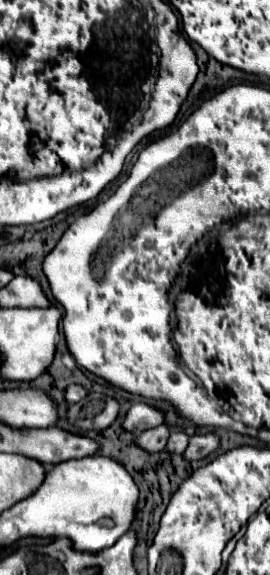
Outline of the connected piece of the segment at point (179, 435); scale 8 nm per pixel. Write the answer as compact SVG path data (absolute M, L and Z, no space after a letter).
M174 432L174 434L170 434L170 438L168 438L168 444L166 444L166 452L182 454L186 446L188 446L188 436L186 436L184 432Z

